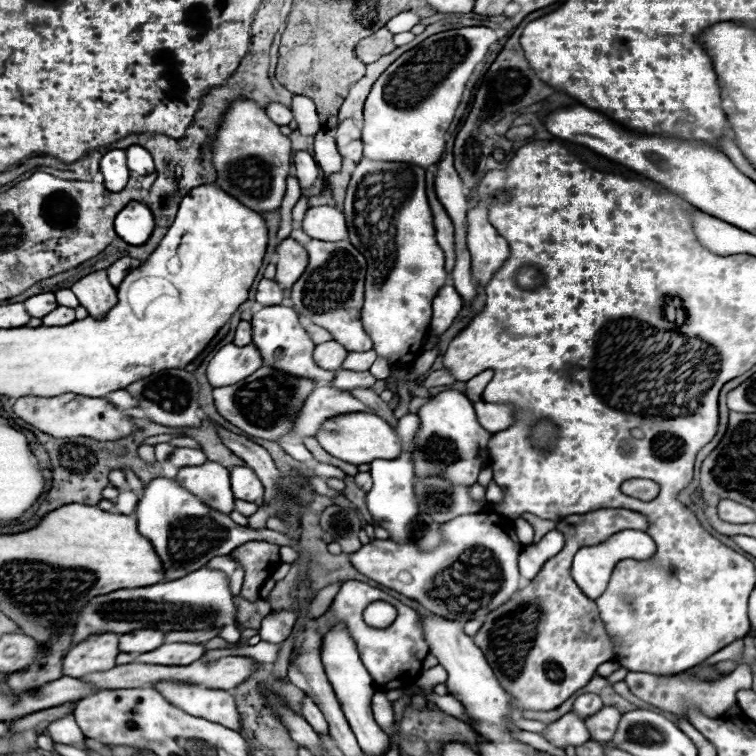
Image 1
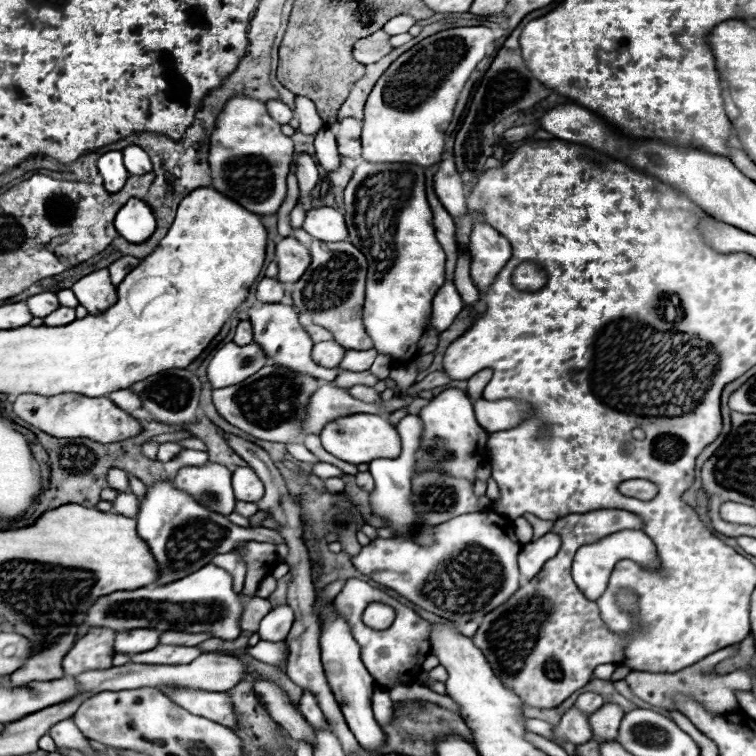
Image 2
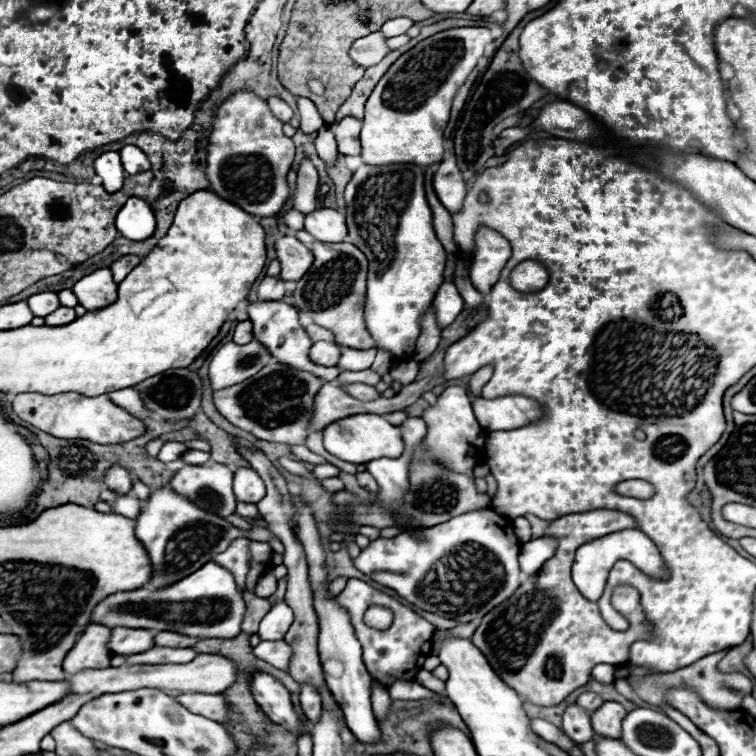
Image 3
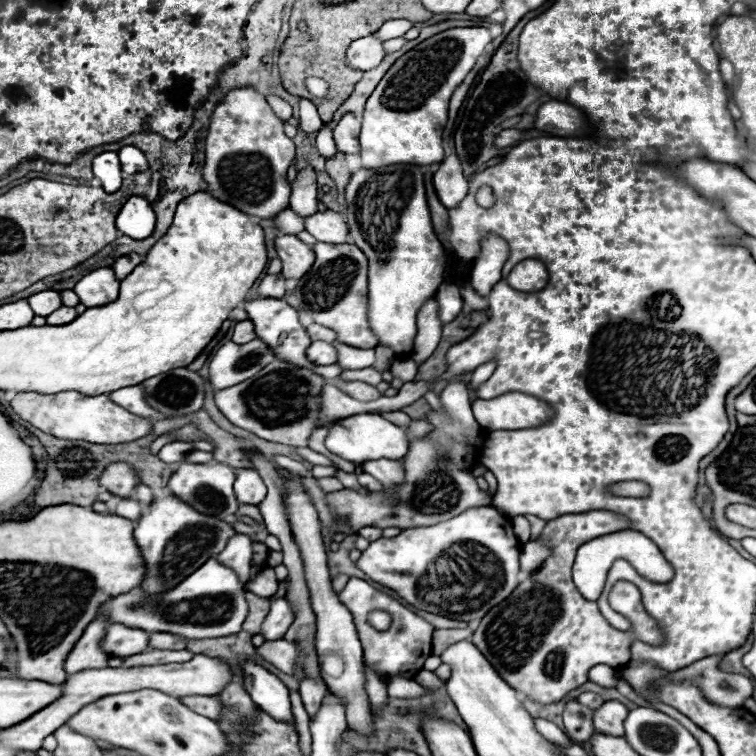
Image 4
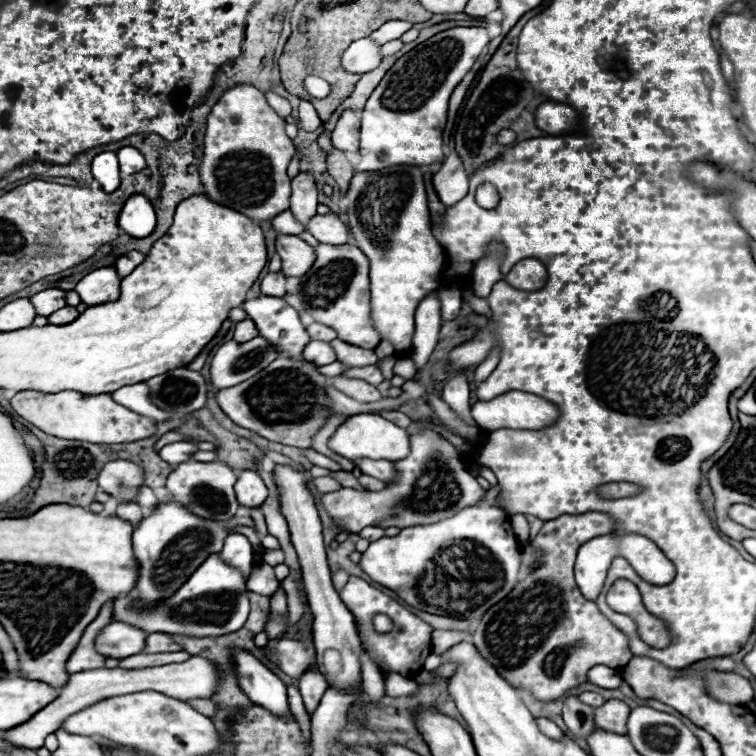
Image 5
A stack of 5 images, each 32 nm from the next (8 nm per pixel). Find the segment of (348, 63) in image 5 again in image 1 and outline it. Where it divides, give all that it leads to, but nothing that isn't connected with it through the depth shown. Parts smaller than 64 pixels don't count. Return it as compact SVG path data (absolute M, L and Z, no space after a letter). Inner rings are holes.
M380 28L376 34L364 38L358 42L356 46L356 56L364 62L364 64L370 64L370 62L376 62L380 56L384 54L390 54L394 50L394 34L388 32L388 28Z

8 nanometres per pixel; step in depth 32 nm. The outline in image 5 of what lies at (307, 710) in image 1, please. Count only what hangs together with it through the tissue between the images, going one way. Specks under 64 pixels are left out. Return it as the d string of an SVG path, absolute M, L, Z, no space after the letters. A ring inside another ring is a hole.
M304 672L300 676L300 694L304 698L304 706L310 714L314 714L314 710L318 708L320 704L320 698L324 696L326 688L328 688L328 682L324 680L324 676L320 672Z

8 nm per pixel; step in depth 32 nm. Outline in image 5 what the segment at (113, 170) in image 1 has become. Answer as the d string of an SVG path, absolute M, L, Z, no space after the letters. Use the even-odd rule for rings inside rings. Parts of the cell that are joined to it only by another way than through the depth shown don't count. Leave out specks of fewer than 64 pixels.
M102 152L92 162L92 174L104 192L114 192L120 186L120 168L116 152Z

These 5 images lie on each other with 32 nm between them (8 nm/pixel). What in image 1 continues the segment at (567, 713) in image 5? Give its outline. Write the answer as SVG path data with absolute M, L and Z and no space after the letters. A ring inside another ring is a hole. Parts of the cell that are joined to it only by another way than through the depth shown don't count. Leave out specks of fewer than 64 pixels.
M574 712L564 714L556 722L548 724L542 736L554 744L556 748L568 748L568 746L582 746L588 742L588 730L582 718L578 718Z

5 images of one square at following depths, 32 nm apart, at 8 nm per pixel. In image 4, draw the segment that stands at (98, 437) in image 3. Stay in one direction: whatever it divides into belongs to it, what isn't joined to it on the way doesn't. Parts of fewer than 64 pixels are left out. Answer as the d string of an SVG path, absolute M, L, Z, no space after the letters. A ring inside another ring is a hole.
M20 392L12 400L12 408L22 420L30 422L32 426L40 428L46 434L52 434L64 440L78 438L78 440L88 440L96 444L122 444L150 434L148 418L134 416L132 412L114 404L106 394L84 396L78 392L60 392L60 394Z

